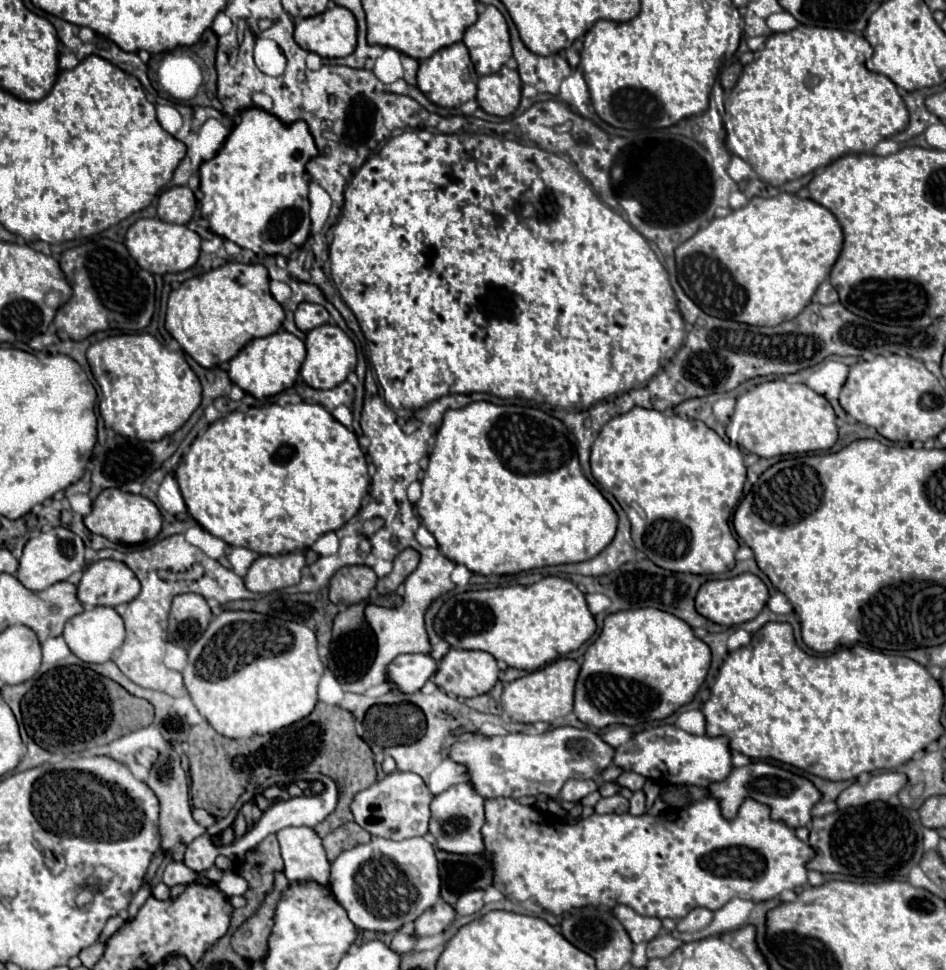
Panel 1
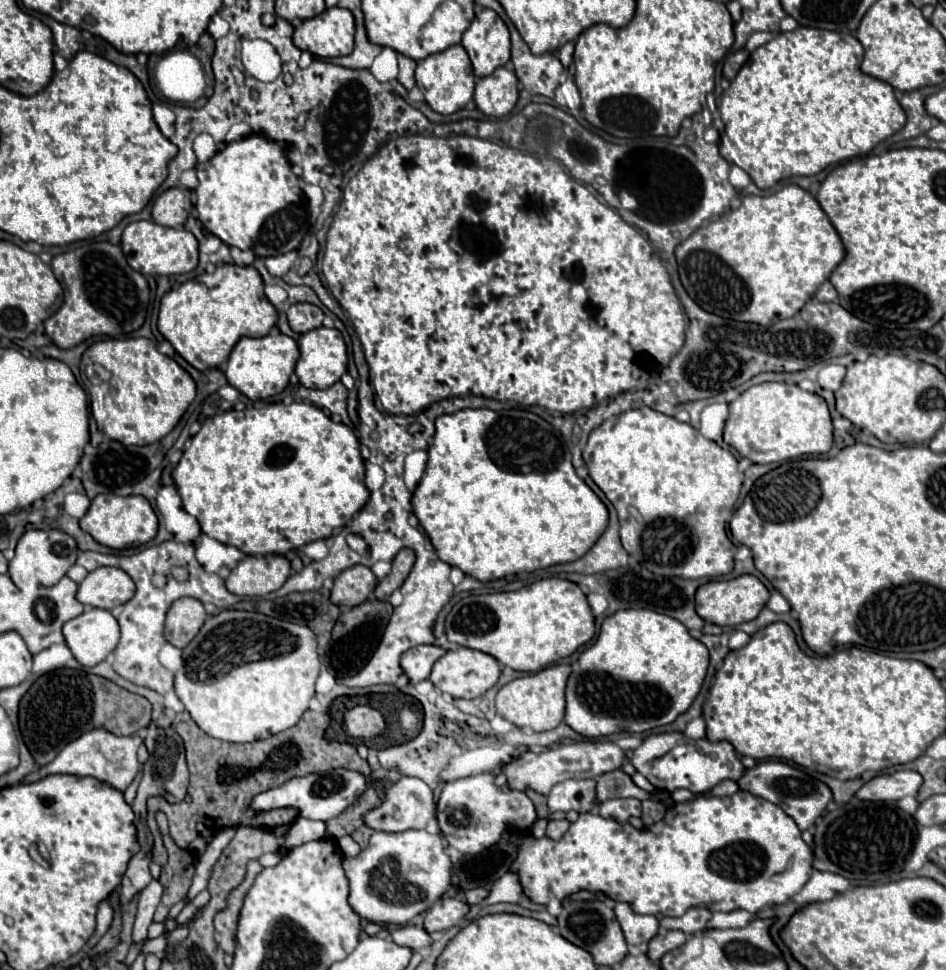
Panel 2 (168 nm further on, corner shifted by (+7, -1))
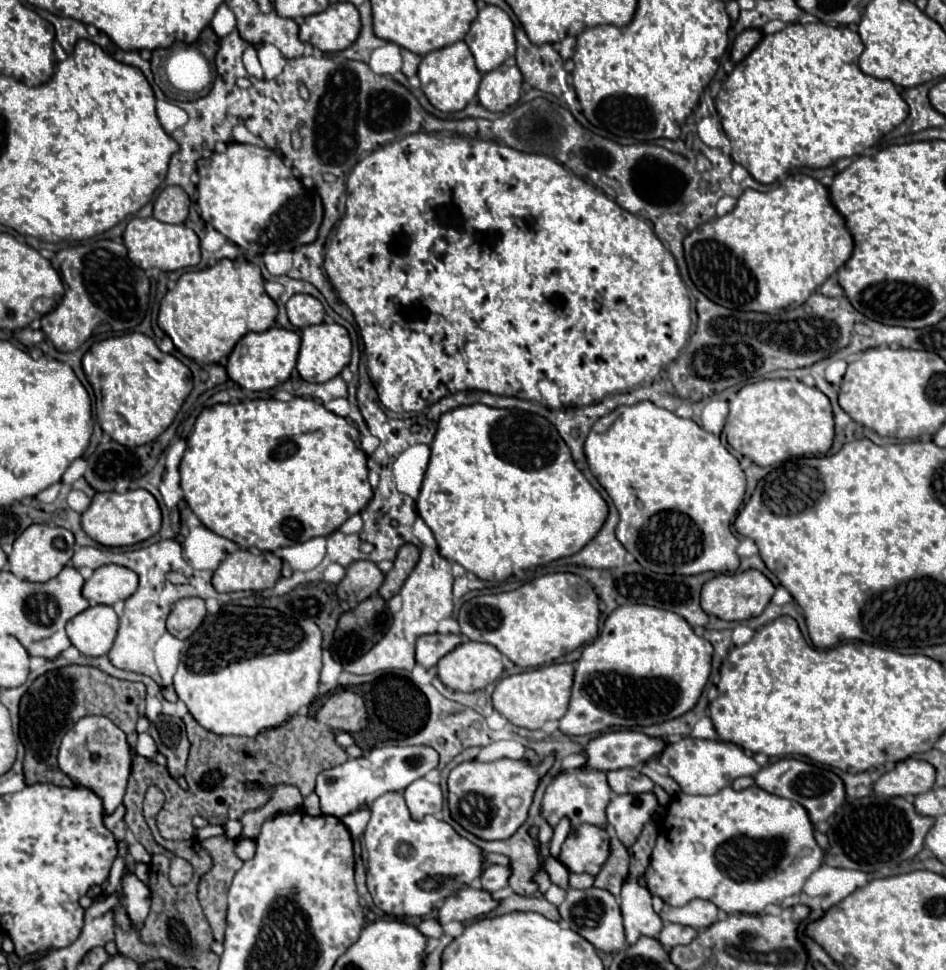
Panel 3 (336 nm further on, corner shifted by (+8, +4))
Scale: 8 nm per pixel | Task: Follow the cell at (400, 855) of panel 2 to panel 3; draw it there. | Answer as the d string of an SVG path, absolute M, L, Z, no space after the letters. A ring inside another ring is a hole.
M388 792L370 804L372 818L364 830L364 850L366 850L366 886L372 894L374 904L392 916L426 916L434 910L436 902L444 900L452 892L470 886L482 874L482 850L472 842L460 838L452 826L446 822L426 816L422 822L410 818L402 794Z

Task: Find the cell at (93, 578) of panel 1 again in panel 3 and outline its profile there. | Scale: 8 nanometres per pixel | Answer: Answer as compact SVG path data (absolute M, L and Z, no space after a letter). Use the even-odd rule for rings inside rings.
M106 564L94 570L92 578L84 582L82 596L92 604L112 606L118 600L126 600L138 588L138 576L118 564Z

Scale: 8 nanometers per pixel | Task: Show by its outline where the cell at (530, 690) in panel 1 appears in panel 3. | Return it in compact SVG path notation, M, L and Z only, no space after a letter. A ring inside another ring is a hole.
M502 654L504 670L502 670L500 678L496 680L496 682L499 680L500 682L496 684L496 690L492 694L492 704L514 726L528 728L528 730L538 730L550 720L560 720L566 713L568 700L570 700L570 686L572 686L572 678L574 678L574 666L568 664L568 662L551 664L554 661L550 662L550 666L542 666L542 668L537 668L541 666L534 666L536 670L528 670L532 668L516 666L508 656ZM514 667L517 667L520 671L528 670L528 672L514 674ZM503 678L504 680L501 680Z

